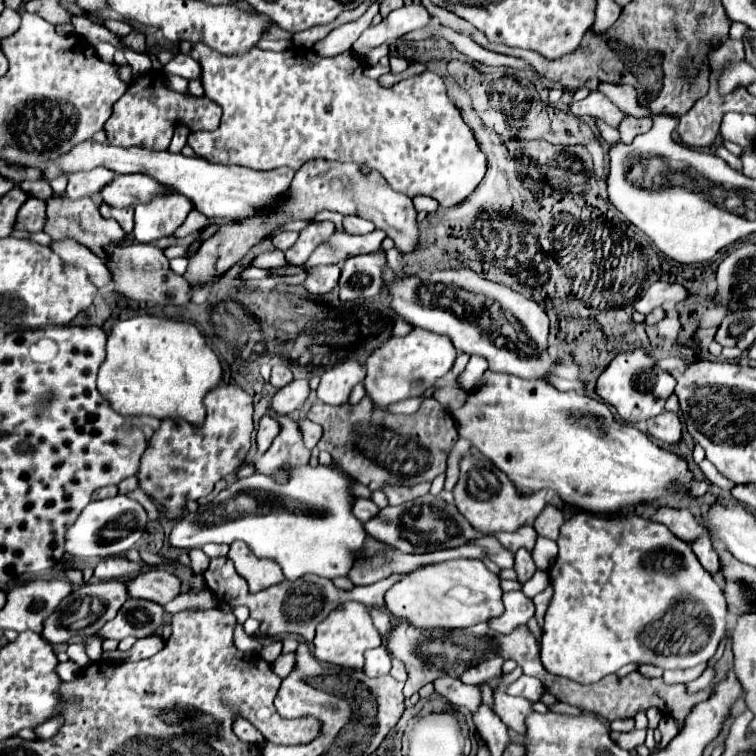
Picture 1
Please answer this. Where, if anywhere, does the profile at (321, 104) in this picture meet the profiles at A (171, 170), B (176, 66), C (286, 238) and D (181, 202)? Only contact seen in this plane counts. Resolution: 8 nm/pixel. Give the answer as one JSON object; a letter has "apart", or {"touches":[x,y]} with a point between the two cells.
{"A":{"touches":[244,165]},"B":{"touches":[194,60]},"C":"apart","D":"apart"}

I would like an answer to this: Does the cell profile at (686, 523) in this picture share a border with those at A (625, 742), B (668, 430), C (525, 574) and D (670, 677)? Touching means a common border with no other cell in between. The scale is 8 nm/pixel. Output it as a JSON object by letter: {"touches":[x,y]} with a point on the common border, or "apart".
{"A":"apart","B":"apart","C":"apart","D":"apart"}

